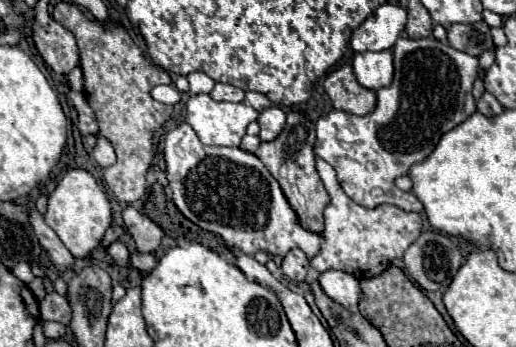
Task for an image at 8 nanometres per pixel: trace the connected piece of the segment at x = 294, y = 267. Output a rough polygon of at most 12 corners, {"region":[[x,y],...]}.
{"region":[[301,249],[283,257],[283,275],[305,281],[309,259]]}

